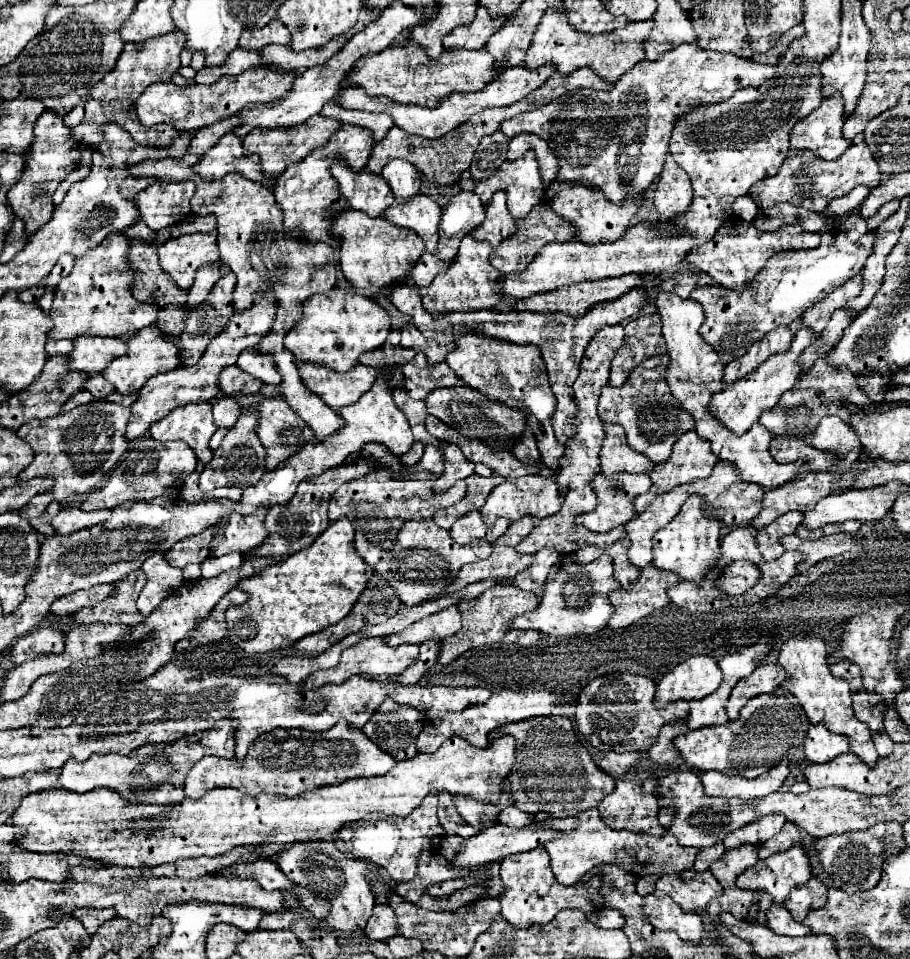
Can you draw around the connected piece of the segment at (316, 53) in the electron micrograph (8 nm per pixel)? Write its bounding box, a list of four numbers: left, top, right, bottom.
[260,36,348,72]

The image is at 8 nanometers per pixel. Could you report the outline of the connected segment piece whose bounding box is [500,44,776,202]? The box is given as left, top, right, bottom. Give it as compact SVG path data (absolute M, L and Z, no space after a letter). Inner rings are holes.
M682 44L666 54L662 54L658 60L642 60L638 62L630 72L622 76L622 80L608 92L582 88L582 90L570 90L556 98L556 102L550 102L542 106L540 110L518 114L516 118L510 118L502 122L500 132L506 134L506 138L514 138L516 134L530 132L540 136L548 142L550 150L560 158L560 174L558 180L566 178L588 178L590 186L600 188L608 200L620 202L626 194L640 194L648 190L648 186L662 174L664 156L668 154L668 144L672 130L690 108L700 104L714 104L730 98L736 90L748 88L748 86L762 86L762 80L770 80L776 76L776 68L768 64L760 64L754 60L742 60L734 54L720 54L720 52L708 52L698 48L696 44ZM618 178L632 178L632 186L628 186L624 180Z

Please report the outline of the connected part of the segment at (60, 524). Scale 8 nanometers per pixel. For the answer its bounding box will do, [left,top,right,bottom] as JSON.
[50,508,106,534]

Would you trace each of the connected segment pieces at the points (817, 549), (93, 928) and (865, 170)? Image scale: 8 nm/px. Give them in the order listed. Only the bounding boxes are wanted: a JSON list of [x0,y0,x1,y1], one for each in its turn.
[[782,534,856,572],[74,908,116,936],[750,142,882,212]]

